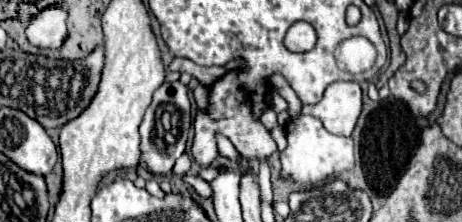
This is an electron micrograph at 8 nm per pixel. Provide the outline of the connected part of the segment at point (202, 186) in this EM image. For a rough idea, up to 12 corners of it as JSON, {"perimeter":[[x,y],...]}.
{"perimeter":[[182,175],[200,197],[212,197],[212,189],[204,179]]}

